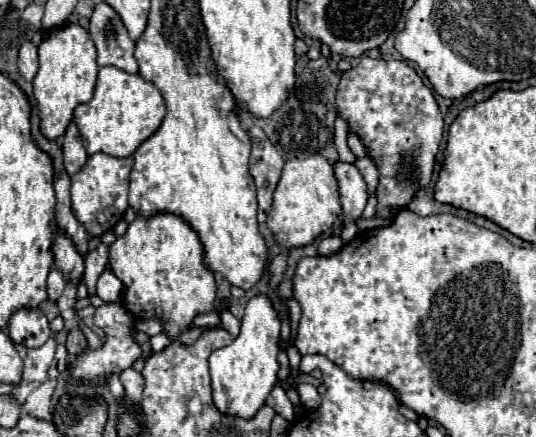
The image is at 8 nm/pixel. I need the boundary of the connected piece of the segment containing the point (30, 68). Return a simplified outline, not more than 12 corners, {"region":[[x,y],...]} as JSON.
{"region":[[25,41],[19,49],[19,73],[33,81],[39,69],[37,47]]}

